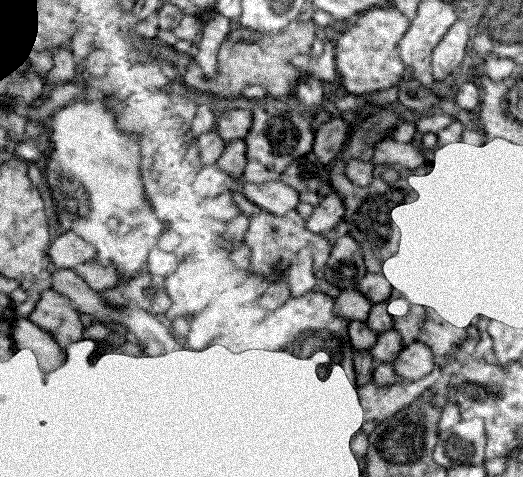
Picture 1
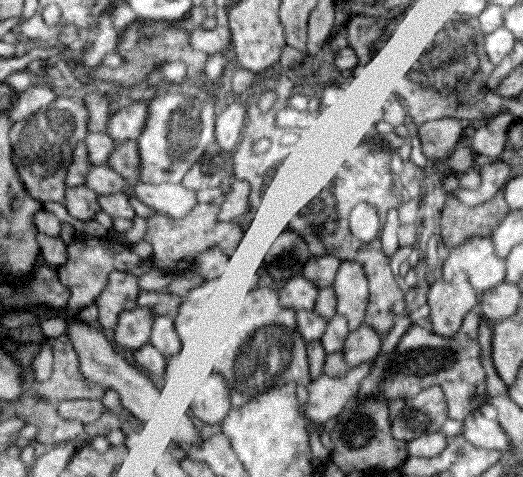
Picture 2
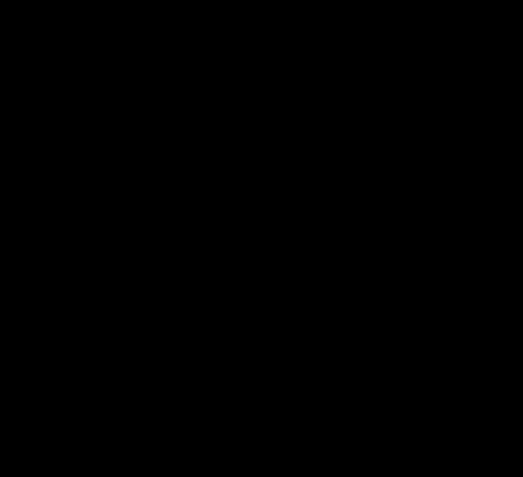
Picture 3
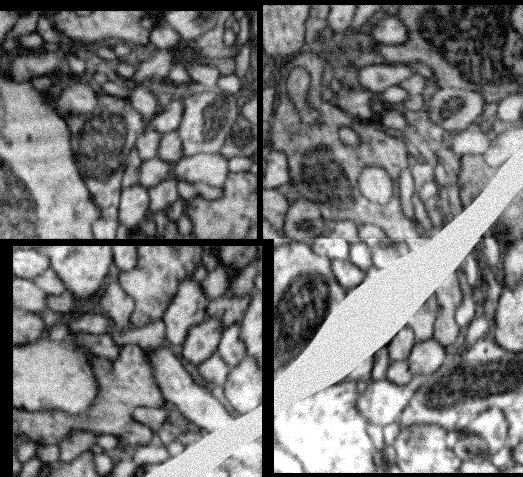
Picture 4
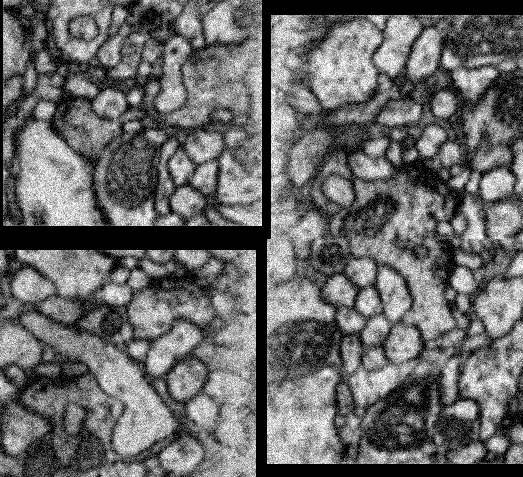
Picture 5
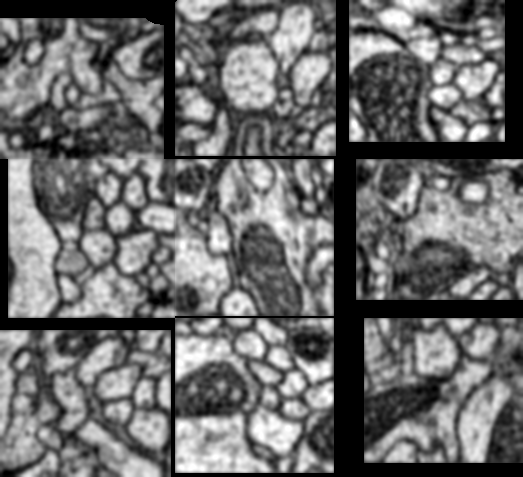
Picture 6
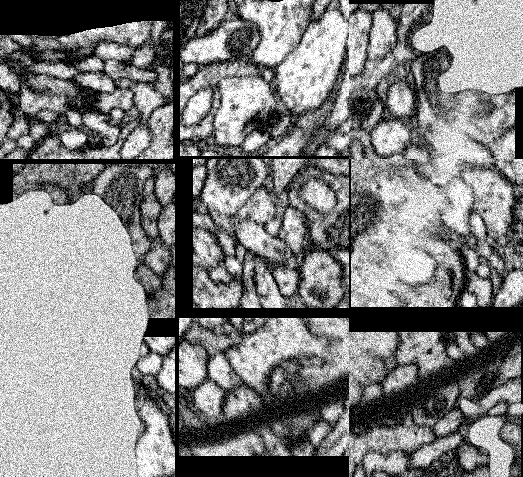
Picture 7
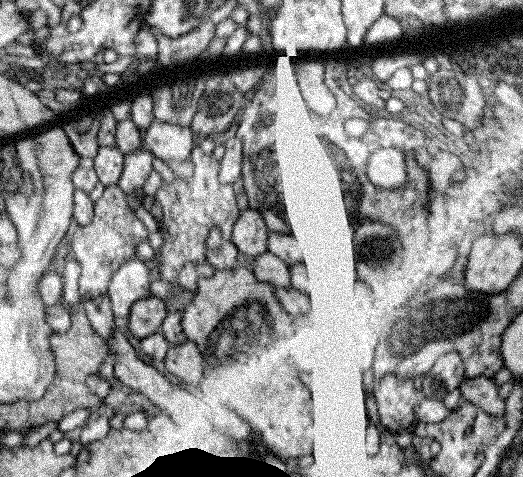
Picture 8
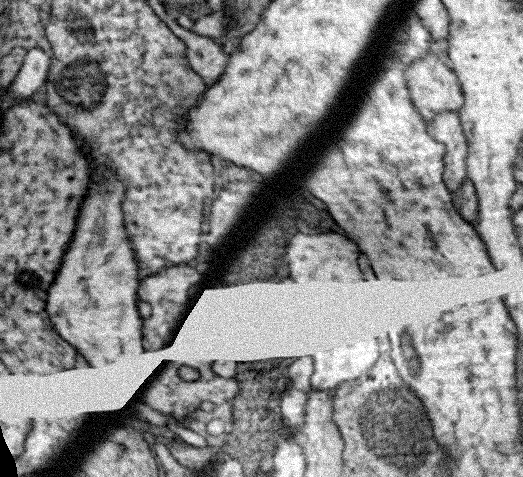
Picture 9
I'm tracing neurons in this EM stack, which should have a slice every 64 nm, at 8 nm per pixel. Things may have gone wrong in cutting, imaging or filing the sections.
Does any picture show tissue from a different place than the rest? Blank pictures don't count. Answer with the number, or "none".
9

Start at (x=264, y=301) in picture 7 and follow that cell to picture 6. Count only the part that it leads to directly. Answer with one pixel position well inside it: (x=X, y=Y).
(x=206, y=326)

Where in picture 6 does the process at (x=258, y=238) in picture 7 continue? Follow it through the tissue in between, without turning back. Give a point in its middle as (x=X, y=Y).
(x=163, y=219)

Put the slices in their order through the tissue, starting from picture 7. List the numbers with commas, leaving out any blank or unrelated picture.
7, 5, 1, 2, 4, 8, 6

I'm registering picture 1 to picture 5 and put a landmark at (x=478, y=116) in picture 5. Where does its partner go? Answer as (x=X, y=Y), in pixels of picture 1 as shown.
(x=502, y=108)

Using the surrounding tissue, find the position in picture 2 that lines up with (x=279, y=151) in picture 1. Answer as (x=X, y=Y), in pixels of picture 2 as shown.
(x=181, y=153)

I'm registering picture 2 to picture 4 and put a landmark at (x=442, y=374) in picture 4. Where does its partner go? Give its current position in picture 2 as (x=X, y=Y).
(x=378, y=361)

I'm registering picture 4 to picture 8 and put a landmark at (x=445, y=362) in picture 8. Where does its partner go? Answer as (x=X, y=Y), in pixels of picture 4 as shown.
(x=482, y=424)

